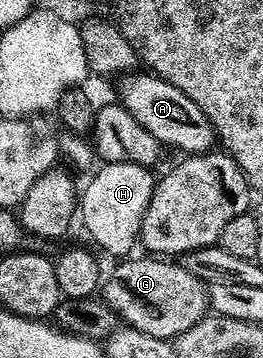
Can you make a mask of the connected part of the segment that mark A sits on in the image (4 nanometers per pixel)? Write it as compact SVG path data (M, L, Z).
M130 73L121 80L122 88L119 89L117 98L120 100L124 109L152 133L152 137L158 139L159 144L175 147L181 153L205 153L215 146L216 132L214 127L208 121L208 117L176 85L168 81L159 79L153 73L138 75L139 73Z

